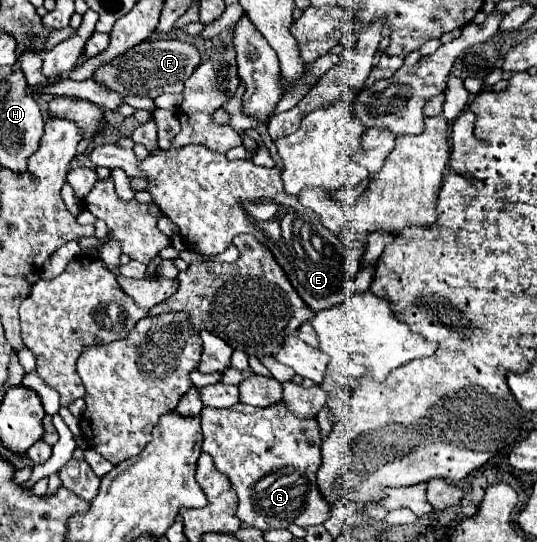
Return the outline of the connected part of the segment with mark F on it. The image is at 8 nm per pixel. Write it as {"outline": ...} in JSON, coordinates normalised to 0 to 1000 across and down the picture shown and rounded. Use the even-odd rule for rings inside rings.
{"outline":[[[270,74],[222,107],[192,118],[173,148],[196,155],[199,162],[222,170],[222,177],[277,177],[292,181],[304,170],[341,170],[345,148],[374,118],[374,100],[367,85],[337,74]]]}

